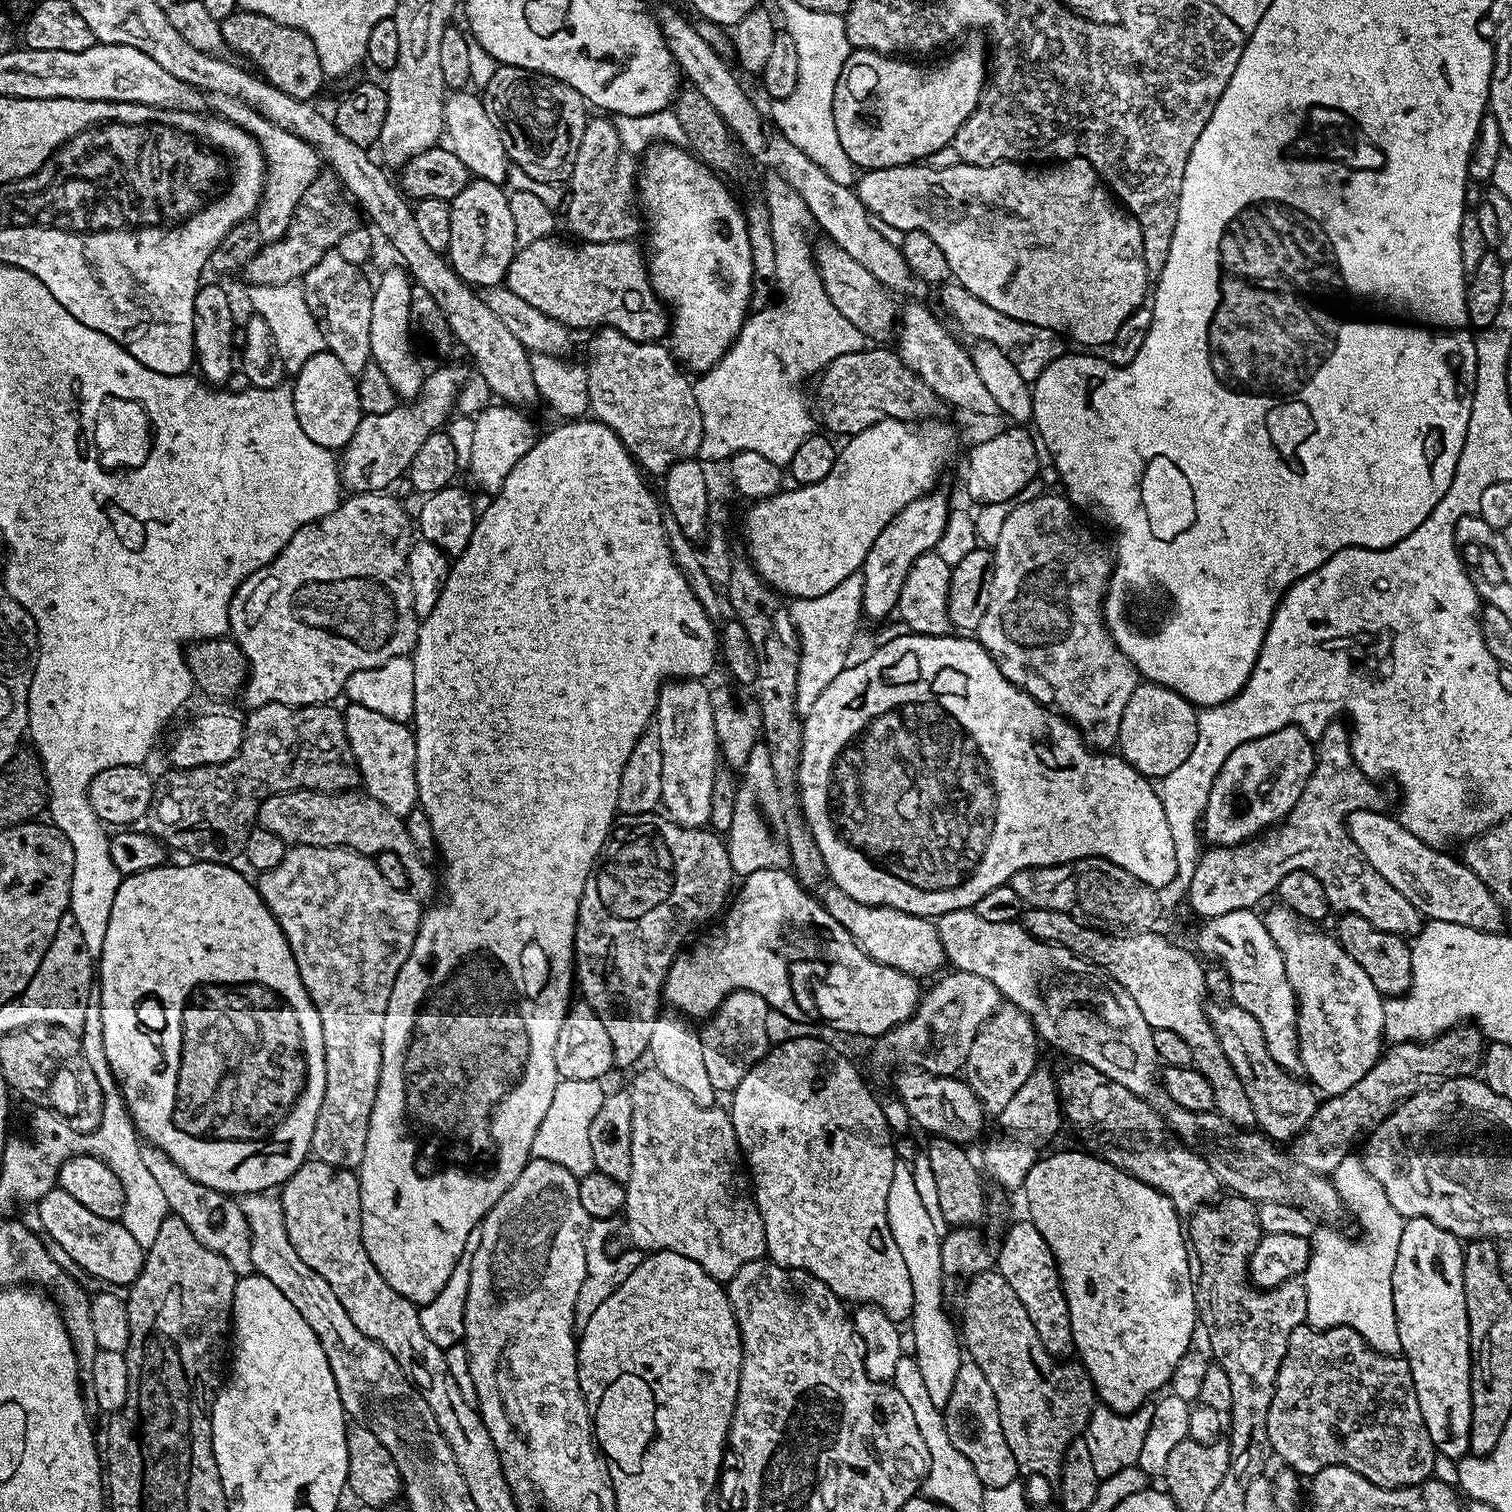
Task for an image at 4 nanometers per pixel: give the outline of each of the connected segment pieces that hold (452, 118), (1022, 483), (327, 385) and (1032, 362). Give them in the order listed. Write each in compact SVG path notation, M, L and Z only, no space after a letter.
M452 90L445 95L444 131L452 152L462 158L462 166L466 166L469 174L491 184L505 183L504 179L508 176L508 168L510 169L506 137L475 91Z
M1017 424L1008 427L972 447L968 454L966 490L979 505L1011 503L1011 499L1019 497L1029 482L1039 477L1040 456L1033 433Z
M327 350L314 354L295 374L290 384L294 410L298 414L298 422L310 442L318 442L318 446L329 450L342 450L354 438L354 430L358 430L361 418L356 377L342 366L341 360L333 352Z
M949 282L939 289L940 304L948 311L947 319L957 324L973 341L985 340L993 343L1013 362L1015 369L1029 382L1034 382L1062 354L1061 337L1046 326L1034 326L1030 322L1018 322L1018 318L1010 318L1002 314L1002 310L994 310L994 306L986 306L982 298L974 298L960 284Z

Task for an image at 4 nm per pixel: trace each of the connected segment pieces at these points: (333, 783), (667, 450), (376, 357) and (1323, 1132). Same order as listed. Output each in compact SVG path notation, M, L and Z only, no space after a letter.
M264 704L260 708L251 709L244 720L244 741L238 750L238 754L234 754L234 758L230 758L230 762L222 762L221 764L211 764L210 766L198 766L197 768L177 768L168 770L164 780L168 783L168 792L157 791L154 796L154 816L156 812L156 828L154 832L159 839L163 840L169 849L177 848L180 852L185 852L185 857L191 858L196 862L207 862L209 864L226 864L231 865L232 860L240 860L244 854L244 847L248 841L248 835L252 833L254 825L257 823L256 811L262 806L262 802L266 798L270 798L274 794L282 794L283 792L346 792L355 789L361 783L360 772L356 768L356 759L350 750L350 742L346 738L346 726L341 709L327 704L302 704L293 706L290 704Z
M601 327L592 340L592 357L586 363L588 407L591 415L605 424L623 442L632 459L645 473L663 477L680 460L693 459L702 442L702 410L694 398L693 381L683 376L681 365L663 343L634 342L618 330Z
M403 267L392 268L374 284L372 293L372 309L370 310L370 350L372 360L390 378L390 386L394 386L397 397L401 401L411 402L424 391L426 371L416 361L412 353L412 344L408 341L410 333L410 290L413 281Z
M1475 1026L1449 1028L1444 1035L1423 1042L1408 1040L1404 1044L1392 1044L1376 1061L1376 1065L1362 1078L1358 1078L1354 1086L1350 1086L1350 1090L1319 1101L1314 1118L1310 1118L1304 1130L1291 1141L1291 1155L1299 1164L1306 1166L1306 1170L1333 1173L1338 1164L1353 1151L1352 1143L1360 1135L1363 1137L1371 1133L1404 1100L1427 1089L1433 1082L1450 1076L1473 1075L1481 1067L1485 1051L1486 1037Z

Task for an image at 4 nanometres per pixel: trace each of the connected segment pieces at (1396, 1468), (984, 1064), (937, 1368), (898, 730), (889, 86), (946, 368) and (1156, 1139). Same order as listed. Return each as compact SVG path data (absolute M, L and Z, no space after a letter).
M1307 1322L1299 1324L1294 1330L1294 1334L1290 1334L1288 1349L1280 1363L1276 1389L1272 1395L1270 1410L1268 1411L1268 1442L1271 1451L1275 1455L1277 1452L1288 1463L1285 1465L1301 1477L1311 1478L1317 1472L1321 1472L1326 1466L1342 1466L1362 1474L1362 1478L1374 1482L1380 1488L1409 1488L1411 1484L1423 1484L1425 1480L1433 1475L1435 1456L1437 1454L1436 1447L1433 1446L1430 1434L1426 1430L1426 1422L1422 1418L1422 1410L1418 1406L1412 1371L1403 1355L1388 1355L1376 1352L1352 1328L1312 1328Z
M1009 1002L984 1023L982 1030L974 1038L974 1046L970 1046L970 1054L964 1059L962 1072L989 1113L1001 1112L1037 1069L1036 1044L1038 1045L1036 1027L1021 1008L1016 1008Z
M898 1162L894 1166L894 1178L890 1181L890 1195L886 1198L886 1218L890 1222L890 1234L894 1234L894 1242L898 1242L898 1251L906 1261L906 1270L910 1270L910 1286L914 1286L914 1306L910 1317L910 1325L915 1331L918 1370L922 1370L922 1379L926 1382L926 1390L938 1409L944 1409L950 1398L950 1390L954 1390L954 1378L958 1378L958 1370L962 1363L962 1340L958 1328L952 1325L950 1317L944 1313L944 1284L946 1278L942 1274L942 1254L940 1253L941 1237L934 1232L934 1225L926 1214L925 1204L921 1201L917 1187L914 1186L912 1165Z
M913 634L902 638L894 638L893 640L884 640L881 645L877 652L870 653L865 660L860 660L857 664L855 661L851 666L843 668L834 678L834 682L830 682L830 686L826 686L826 690L822 690L822 694L818 694L818 702L814 702L814 706L802 720L804 738L802 740L800 765L798 766L798 778L796 779L798 803L800 809L804 812L806 822L810 826L810 834L814 834L814 842L818 842L818 850L822 850L822 858L826 862L826 870L828 871L827 879L835 887L840 888L846 894L850 894L852 900L857 900L863 904L902 910L911 916L938 918L942 914L954 910L975 909L978 898L982 898L982 894L990 894L990 890L1009 883L1012 876L1018 874L1018 870L1052 868L1056 864L1068 864L1072 860L1085 860L1088 856L1101 856L1104 860L1114 862L1114 866L1122 866L1122 870L1134 874L1134 878L1138 878L1143 884L1149 884L1151 888L1157 890L1163 890L1167 884L1171 885L1175 881L1174 838L1170 838L1170 822L1166 822L1166 810L1162 806L1159 791L1154 787L1153 781L1147 776L1143 776L1119 754L1113 754L1108 750L1090 750L1089 745L1080 734L1080 729L1071 720L1051 707L1049 707L1050 709L1043 708L1030 693L1023 692L1025 689L1021 685L1013 684L1011 680L1006 679L991 654L981 646L979 639L969 638L964 634L949 634L947 636L917 636Z
M972 36L960 49L957 50L953 56L948 56L945 60L940 60L931 68L928 64L911 64L910 61L904 60L908 58L897 58L892 54L885 54L882 52L871 52L865 48L858 48L849 51L846 62L842 66L841 76L838 78L837 89L834 90L834 125L838 130L838 139L842 142L846 154L852 159L857 169L867 170L870 168L889 168L890 166L898 166L899 164L915 164L917 162L924 162L929 159L929 156L935 151L951 145L956 139L958 130L970 118L970 114L974 114L974 110L980 105L980 98L984 94L986 87L986 77L990 72L990 60L986 55L986 44L976 37Z
M908 302L898 316L898 351L900 357L932 390L945 405L965 408L968 412L977 412L980 416L997 415L1000 408L989 390L982 384L981 375L971 360L967 347L960 345L948 333L949 325L939 320L924 302Z
M1079 1062L1071 1065L1064 1073L1059 1073L1059 1098L1063 1105L1063 1115L1067 1123L1072 1123L1076 1127L1078 1135L1084 1139L1083 1147L1093 1156L1099 1156L1100 1159L1112 1164L1118 1170L1138 1178L1138 1182L1146 1182L1154 1190L1158 1190L1181 1214L1192 1214L1201 1204L1206 1204L1217 1199L1222 1185L1216 1179L1214 1170L1204 1160L1199 1152L1180 1144L1172 1137L1172 1132L1164 1128L1164 1120L1159 1111L1151 1103L1147 1104L1144 1096L1135 1096L1126 1086L1114 1082L1114 1078L1106 1078L1094 1066L1082 1064Z

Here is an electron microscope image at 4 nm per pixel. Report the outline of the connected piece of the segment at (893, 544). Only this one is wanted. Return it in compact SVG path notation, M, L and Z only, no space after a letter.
M933 490L919 496L910 506L892 519L874 538L874 546L870 546L870 554L866 554L862 575L864 577L864 616L872 620L887 621L888 615L897 611L896 603L902 590L902 582L906 582L906 574L910 566L923 552L931 552L946 530L950 503L940 490Z

